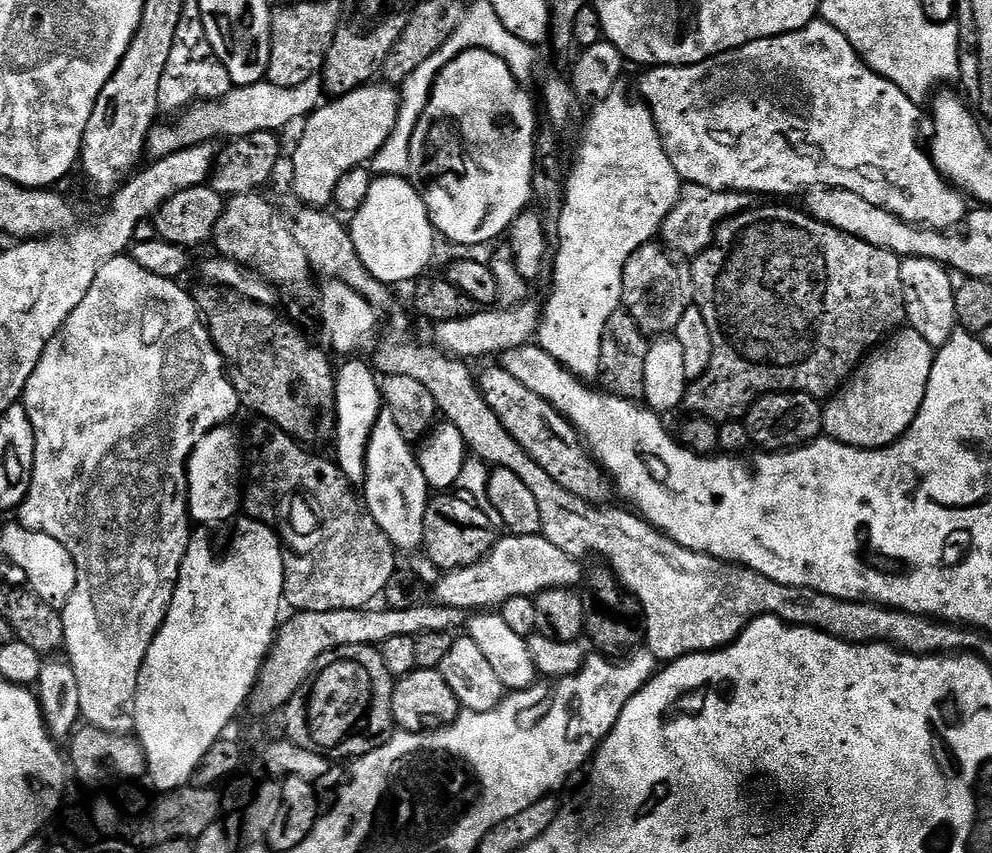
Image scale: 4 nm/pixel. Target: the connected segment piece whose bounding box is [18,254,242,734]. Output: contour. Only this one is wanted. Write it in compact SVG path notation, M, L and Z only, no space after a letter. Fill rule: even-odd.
M125 254L114 258L112 261L107 261L97 274L94 284L90 286L89 293L86 298L82 299L78 308L65 320L65 324L60 328L60 332L53 338L46 346L45 352L41 356L41 360L37 364L37 368L30 375L30 380L26 383L22 403L26 414L30 418L30 422L34 426L34 438L36 439L36 453L34 454L34 474L32 475L32 485L28 491L27 498L24 499L23 504L18 509L18 523L21 528L30 530L31 532L41 532L42 534L50 534L50 538L54 538L58 542L62 542L62 546L66 546L66 550L76 559L76 589L74 594L68 599L68 604L62 609L64 618L64 648L66 649L67 659L70 661L72 669L78 674L78 690L82 690L82 710L81 717L91 727L114 734L128 734L134 728L134 705L136 702L136 691L140 685L140 671L146 662L146 654L150 650L150 646L154 642L154 638L158 634L158 630L164 624L166 614L172 605L174 598L174 590L176 583L180 577L182 570L182 562L186 558L186 550L188 544L192 541L194 535L194 521L188 515L188 459L192 457L192 452L198 446L198 442L202 442L202 438L206 438L206 434L210 434L210 430L227 425L228 420L236 411L241 411L242 405L240 403L240 395L236 393L236 387L232 385L232 377L229 376L224 359L220 357L220 350L216 347L216 343L212 340L212 333L208 330L208 325L202 319L202 313L196 306L196 302L191 291L187 292L184 288L179 288L181 285L174 280L167 280L158 274L150 274L150 270L142 270L142 266L138 266L138 262L132 260L131 255Z

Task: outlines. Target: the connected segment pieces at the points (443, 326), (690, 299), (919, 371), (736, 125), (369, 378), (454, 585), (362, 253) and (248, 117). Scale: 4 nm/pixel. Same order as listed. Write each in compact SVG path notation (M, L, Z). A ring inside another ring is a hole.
M529 302L514 308L496 310L477 310L467 320L441 320L435 325L439 343L453 357L465 362L473 362L479 356L496 356L509 352L512 348L521 348L522 345L537 339L542 321L542 308Z
M663 243L644 244L624 267L623 307L631 313L645 334L672 334L696 300L696 283L685 257L669 250Z
M912 327L889 335L865 356L852 379L823 405L823 435L852 448L886 448L896 443L924 405L935 361L936 352L930 342Z
M817 18L797 32L787 32L781 36L771 36L765 40L743 44L741 48L724 52L721 56L714 56L700 64L652 66L645 72L648 73L640 80L639 95L652 111L652 117L656 119L660 136L664 139L664 149L670 154L681 181L706 186L719 192L745 194L761 192L764 196L788 196L791 192L803 193L814 188L841 188L866 198L866 202L874 202L874 206L882 206L882 210L902 218L907 224L919 224L921 228L952 230L955 229L955 224L963 225L967 221L970 204L965 193L949 183L943 173L936 168L925 145L924 148L920 145L920 132L916 129L920 124L920 112L916 109L919 108L917 101L902 94L902 90L894 86L894 82L870 70L870 66L864 64L854 46L850 46L846 34L834 30L834 26L830 26L825 20Z
M350 358L343 361L342 368L336 372L336 463L355 486L362 486L368 468L365 456L368 453L370 434L384 410L383 389L373 365L362 358Z
M504 534L495 546L476 564L445 571L436 584L435 603L454 606L465 612L496 610L510 598L531 596L535 598L548 588L576 588L585 579L585 569L577 557L565 554L552 545L542 534L539 536L513 536Z
M363 167L348 172L341 180L343 208L348 212L360 209L349 227L355 249L372 276L384 284L417 281L429 271L438 241L423 193L407 177L379 175L373 184L372 178L373 173Z
M311 76L306 82L302 82L302 86L291 88L290 86L274 86L267 82L259 84L251 84L245 88L233 87L232 91L227 96L223 96L220 100L206 100L197 103L195 106L187 109L173 124L157 123L153 127L151 134L148 135L147 155L153 161L158 161L166 158L175 152L181 152L184 148L193 148L199 144L207 144L209 142L220 142L223 136L226 138L239 138L249 136L255 132L274 132L279 133L280 128L284 128L287 124L292 124L303 121L305 118L312 115L317 108L321 107L322 99L320 95L325 95L326 88L322 83L320 76Z

